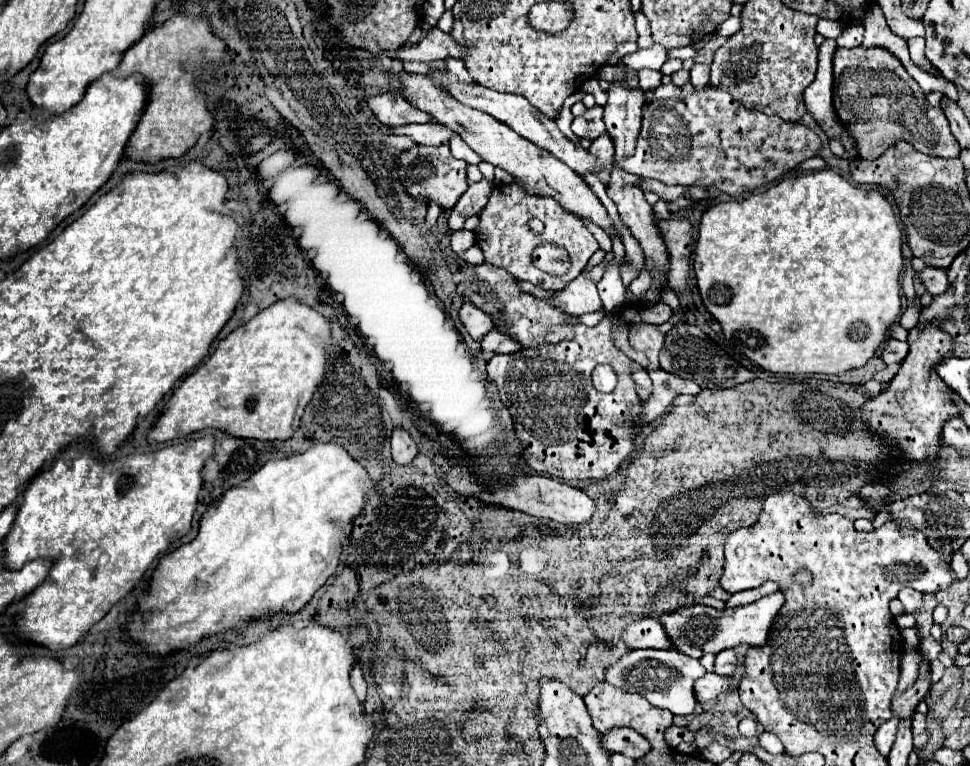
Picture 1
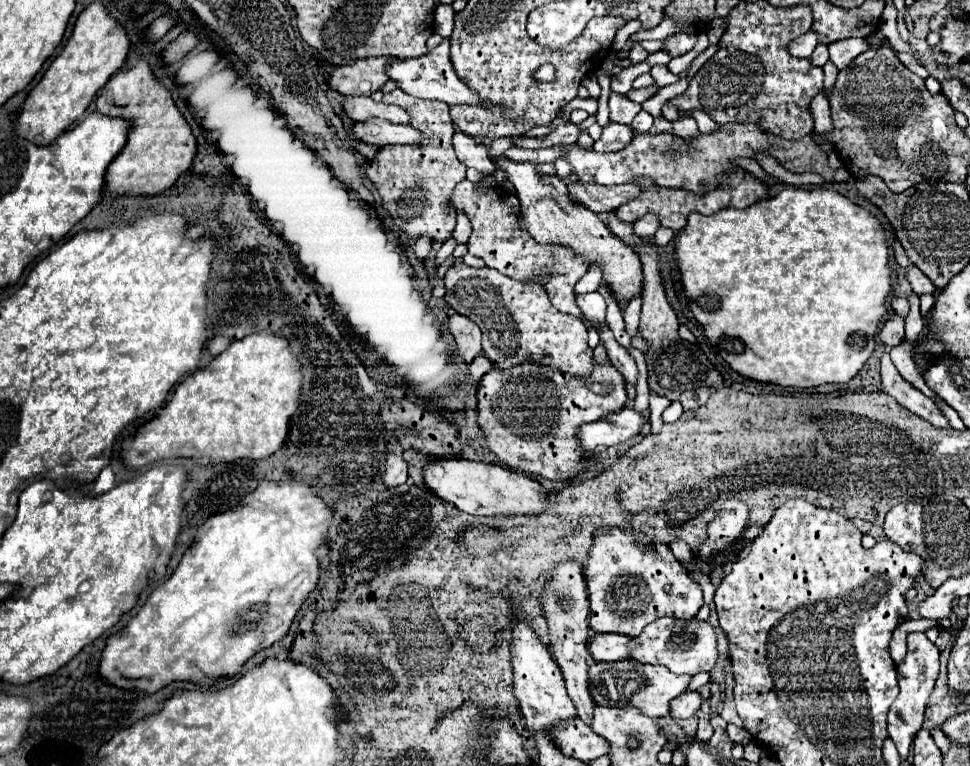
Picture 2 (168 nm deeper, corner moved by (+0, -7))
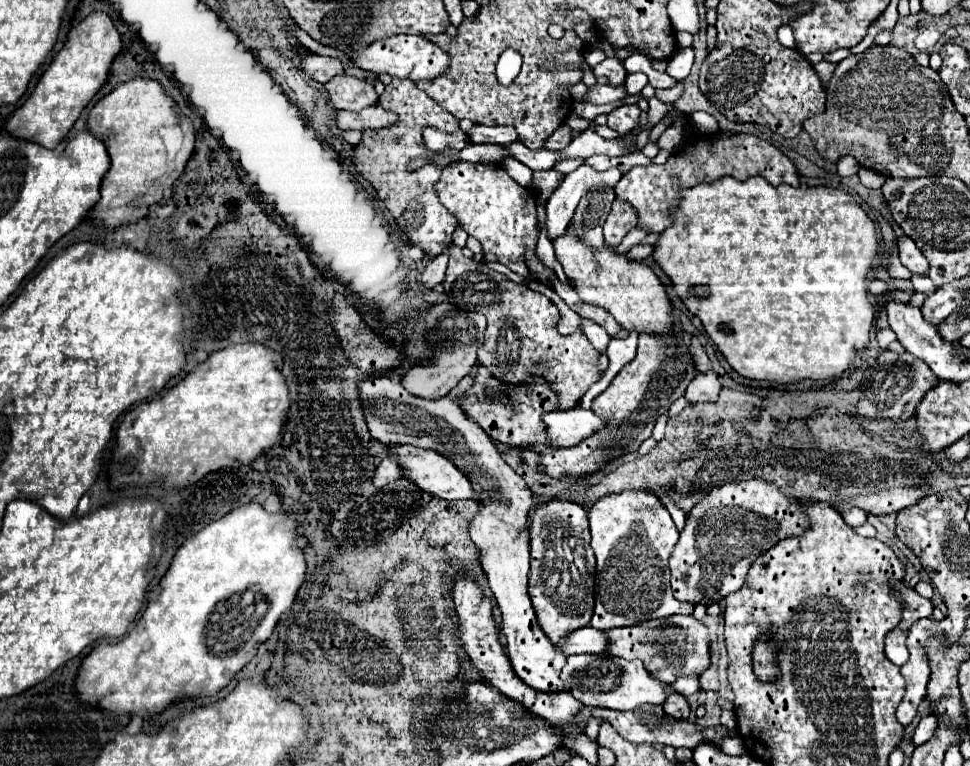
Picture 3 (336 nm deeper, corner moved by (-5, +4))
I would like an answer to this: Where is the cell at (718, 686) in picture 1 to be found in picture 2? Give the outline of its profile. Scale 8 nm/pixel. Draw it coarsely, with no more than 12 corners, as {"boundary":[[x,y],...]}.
{"boundary":[[683,692],[671,704],[671,718],[691,718],[703,704],[699,692]]}

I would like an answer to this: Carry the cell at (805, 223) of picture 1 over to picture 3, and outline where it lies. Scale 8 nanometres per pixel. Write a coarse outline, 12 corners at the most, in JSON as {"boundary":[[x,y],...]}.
{"boundary":[[722,177],[652,259],[730,367],[840,377],[874,223],[846,191]]}

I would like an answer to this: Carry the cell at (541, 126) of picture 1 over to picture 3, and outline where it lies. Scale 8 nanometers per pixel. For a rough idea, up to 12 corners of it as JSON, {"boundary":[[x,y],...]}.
{"boundary":[[416,35],[374,41],[350,55],[376,75],[434,79],[446,53]]}

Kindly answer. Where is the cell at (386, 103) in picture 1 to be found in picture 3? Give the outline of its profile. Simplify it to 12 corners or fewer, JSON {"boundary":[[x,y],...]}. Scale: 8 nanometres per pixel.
{"boundary":[[350,77],[324,83],[334,109],[378,103],[374,85]]}

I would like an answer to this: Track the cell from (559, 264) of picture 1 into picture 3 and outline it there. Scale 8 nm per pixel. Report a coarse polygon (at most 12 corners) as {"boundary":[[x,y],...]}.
{"boundary":[[448,247],[444,293],[488,319],[478,363],[562,411],[600,379],[546,295]]}

